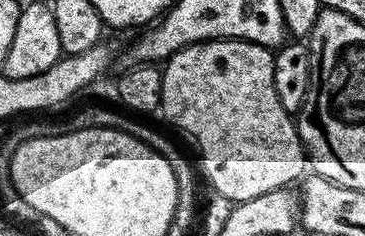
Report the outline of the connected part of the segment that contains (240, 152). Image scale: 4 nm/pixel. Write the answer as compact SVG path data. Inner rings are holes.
M200 41L197 45L189 45L180 49L174 57L169 58L163 65L163 95L161 96L160 112L173 125L178 125L185 133L190 133L197 140L201 148L201 169L209 180L212 192L218 197L225 197L234 203L256 199L259 195L267 195L267 191L284 189L292 186L292 181L300 182L307 173L307 154L305 146L301 144L301 137L297 134L297 122L291 114L285 110L283 103L279 103L279 95L275 95L275 67L273 66L273 53L264 45L256 45L250 41Z

